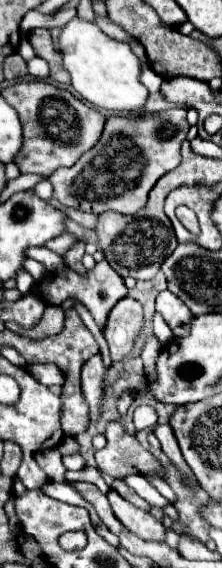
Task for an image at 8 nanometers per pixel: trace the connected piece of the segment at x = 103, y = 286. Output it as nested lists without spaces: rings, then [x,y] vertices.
[[[100,261],[96,263],[96,267],[92,271],[88,271],[86,275],[80,275],[72,269],[64,269],[64,271],[58,271],[58,273],[52,273],[48,279],[42,279],[36,283],[36,293],[40,295],[40,299],[46,303],[46,305],[60,306],[65,299],[75,298],[80,299],[86,309],[92,313],[92,317],[96,319],[96,323],[100,327],[104,327],[104,321],[108,317],[108,311],[122,299],[128,295],[128,287],[124,285],[124,279],[106,263],[106,261]]]

